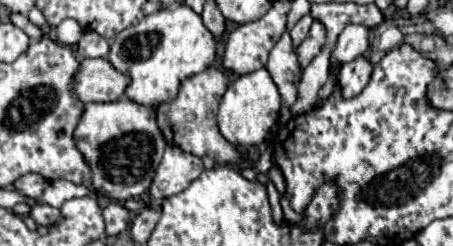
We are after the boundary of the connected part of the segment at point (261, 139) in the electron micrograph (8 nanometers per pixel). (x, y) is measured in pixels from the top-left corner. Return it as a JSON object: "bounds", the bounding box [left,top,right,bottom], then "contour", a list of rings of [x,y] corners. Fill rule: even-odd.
{"bounds":[217,67,281,145],"contour":[[[265,67],[237,77],[225,91],[219,103],[217,123],[221,135],[233,145],[261,145],[271,137],[271,127],[281,107],[281,95]]]}

